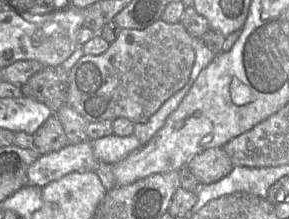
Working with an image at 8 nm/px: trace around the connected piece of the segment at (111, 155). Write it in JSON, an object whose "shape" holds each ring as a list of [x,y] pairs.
{"shape":[[[112,134],[95,139],[92,144],[95,157],[101,163],[109,165],[119,162],[131,152],[141,147],[139,139],[134,134],[126,137]]]}

